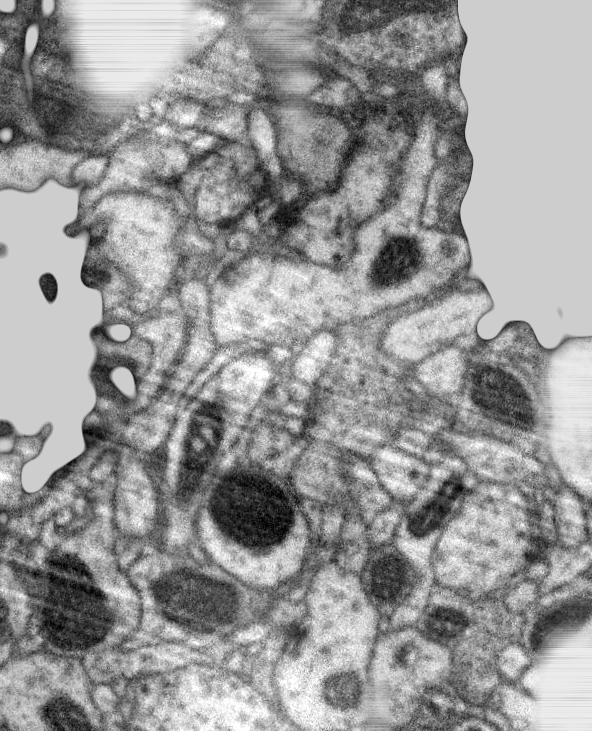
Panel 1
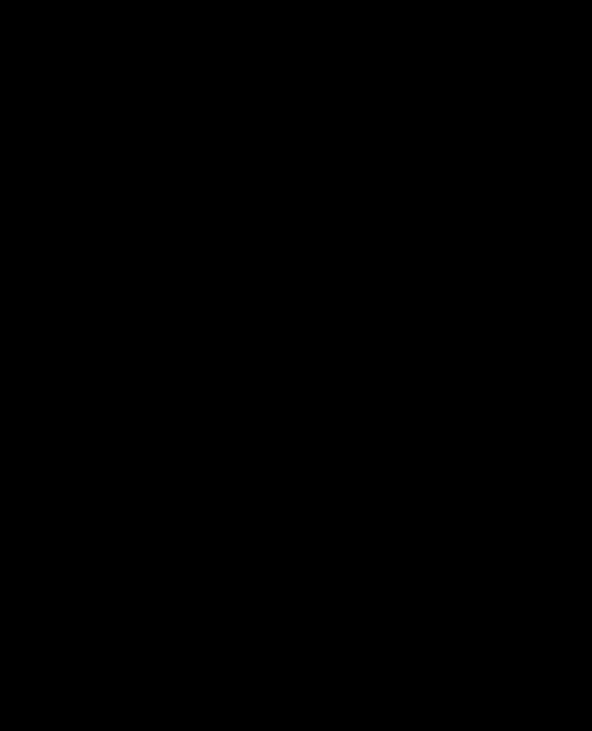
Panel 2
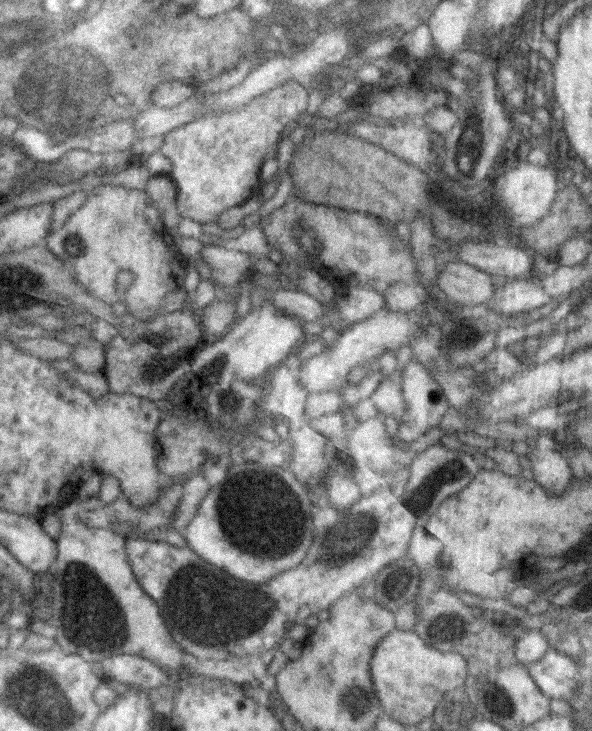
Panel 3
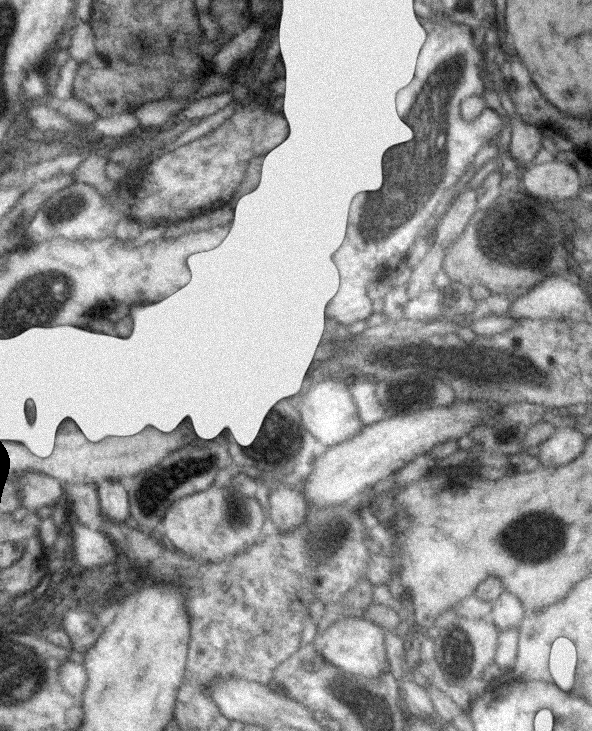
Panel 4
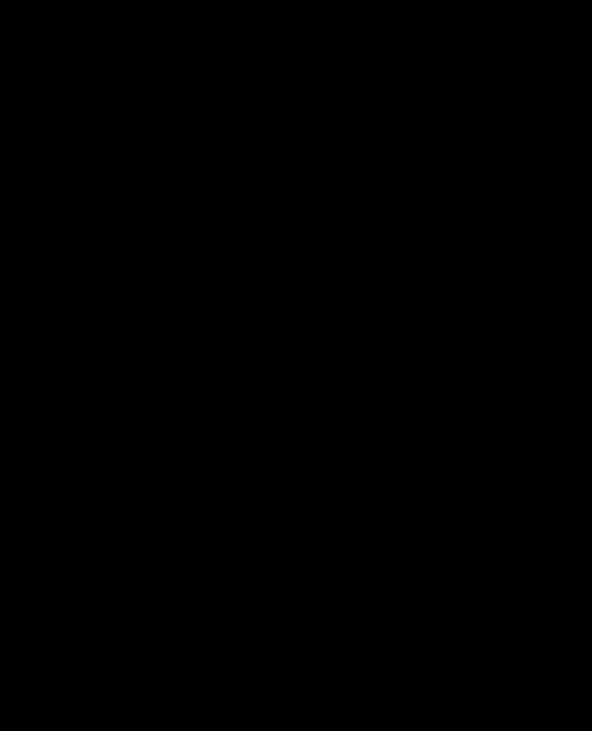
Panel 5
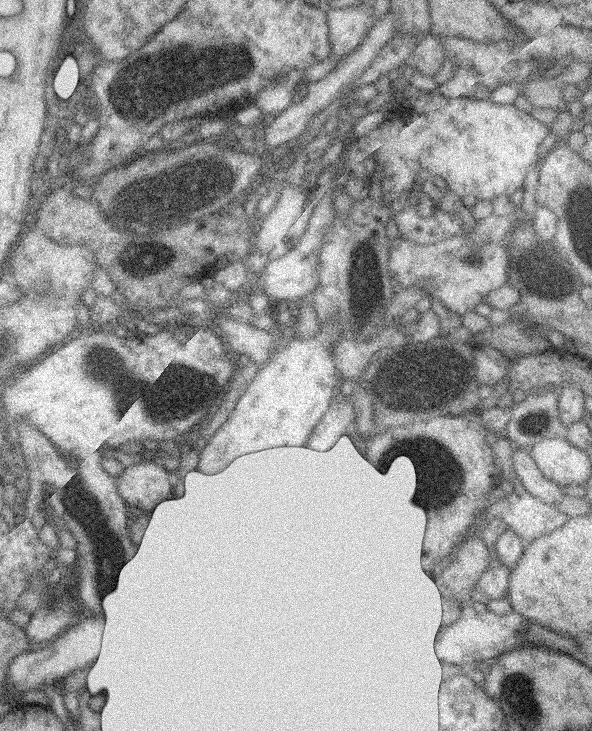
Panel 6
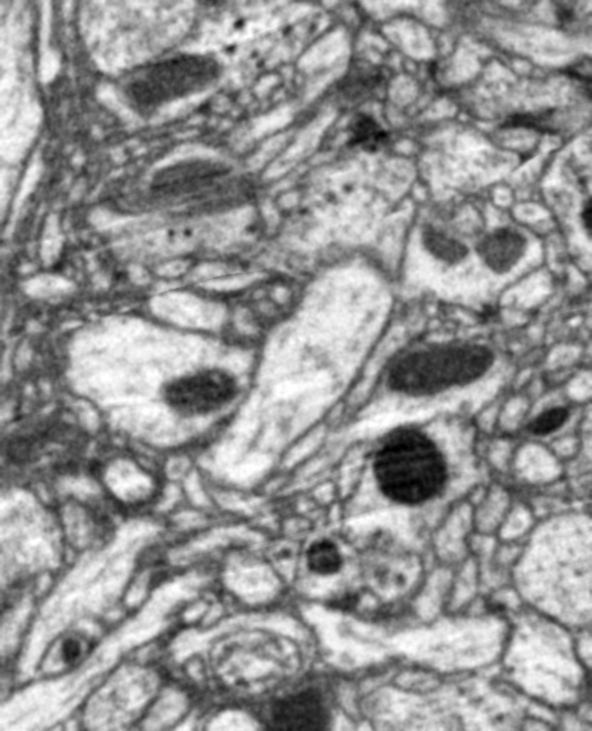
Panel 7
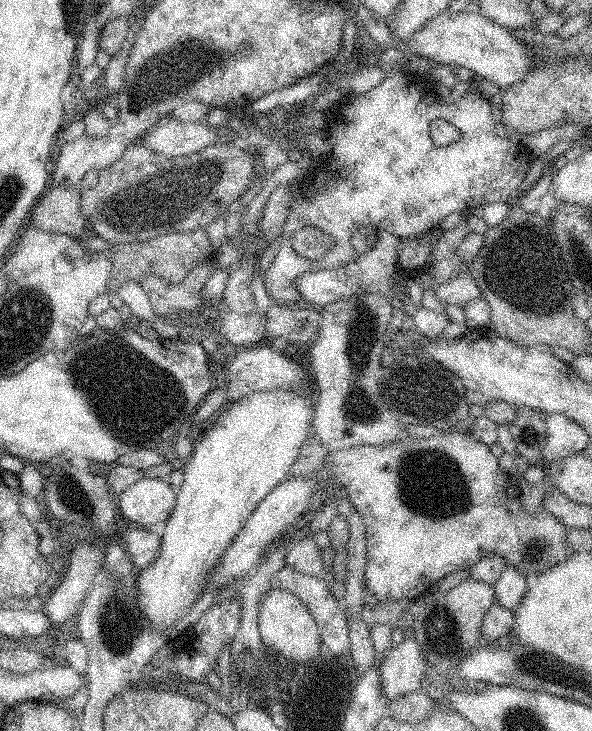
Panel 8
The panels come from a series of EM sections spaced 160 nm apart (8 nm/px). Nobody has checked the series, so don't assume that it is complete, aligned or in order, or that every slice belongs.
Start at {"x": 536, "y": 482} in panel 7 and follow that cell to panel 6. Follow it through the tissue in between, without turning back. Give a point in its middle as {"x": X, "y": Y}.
{"x": 557, "y": 459}

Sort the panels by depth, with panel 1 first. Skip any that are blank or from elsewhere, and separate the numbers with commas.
1, 3, 4, 8, 6, 7

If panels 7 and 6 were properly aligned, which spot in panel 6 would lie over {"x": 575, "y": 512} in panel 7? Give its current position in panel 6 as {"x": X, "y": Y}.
{"x": 574, "y": 504}

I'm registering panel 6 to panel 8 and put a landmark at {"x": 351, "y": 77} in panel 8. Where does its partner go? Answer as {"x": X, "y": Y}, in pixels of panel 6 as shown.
{"x": 333, "y": 85}

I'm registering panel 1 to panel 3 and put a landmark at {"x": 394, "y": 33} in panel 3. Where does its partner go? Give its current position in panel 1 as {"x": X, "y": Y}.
{"x": 406, "y": 40}

